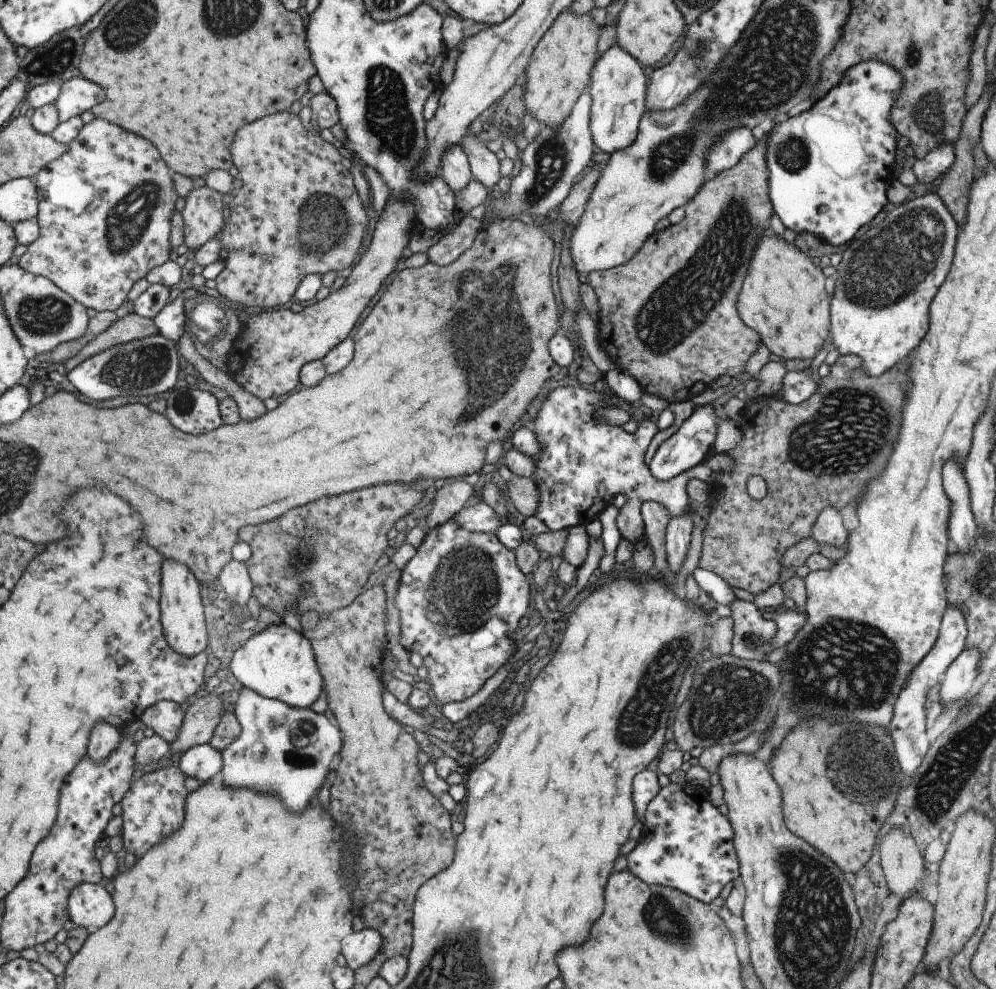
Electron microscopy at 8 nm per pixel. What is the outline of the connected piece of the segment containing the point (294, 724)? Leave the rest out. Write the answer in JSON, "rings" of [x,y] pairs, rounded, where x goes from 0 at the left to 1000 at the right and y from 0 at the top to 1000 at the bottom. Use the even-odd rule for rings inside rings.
{"rings":[[[243,694],[238,700],[232,718],[242,740],[221,760],[224,793],[232,797],[244,795],[260,801],[276,801],[292,821],[302,821],[326,789],[332,766],[343,752],[339,734],[332,732],[325,723],[288,714],[248,695]]]}

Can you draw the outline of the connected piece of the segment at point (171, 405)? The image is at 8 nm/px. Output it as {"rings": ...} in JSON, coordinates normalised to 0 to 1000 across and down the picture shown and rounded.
{"rings":[[[188,392],[186,396],[172,393],[168,398],[166,421],[170,427],[188,439],[204,439],[222,431],[219,405],[208,395]]]}

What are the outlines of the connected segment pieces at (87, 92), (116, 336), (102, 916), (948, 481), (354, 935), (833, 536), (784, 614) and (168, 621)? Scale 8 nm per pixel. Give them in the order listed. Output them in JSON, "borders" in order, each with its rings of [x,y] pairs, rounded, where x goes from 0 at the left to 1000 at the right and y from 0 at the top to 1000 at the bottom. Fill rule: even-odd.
{"borders":[[[[79,76],[60,84],[57,99],[53,104],[58,120],[63,123],[79,117],[85,111],[90,111],[91,107],[99,105],[101,101],[103,101],[103,91]]],[[[135,315],[117,323],[97,341],[92,342],[77,359],[65,366],[65,374],[70,375],[87,361],[130,345],[145,343],[159,338],[153,323],[147,323]]],[[[81,893],[70,900],[67,909],[68,928],[75,936],[101,938],[113,926],[113,914],[103,893]]],[[[957,465],[949,467],[949,471],[945,473],[945,479],[947,479],[947,495],[954,506],[953,552],[957,552],[955,558],[968,559],[978,551],[978,542],[980,541],[980,530],[974,515],[973,492],[967,479],[967,472],[964,469],[959,469]]],[[[377,939],[354,941],[343,948],[342,967],[346,969],[347,977],[355,982],[367,976],[382,962],[384,954],[384,946]]],[[[836,513],[826,515],[818,525],[814,542],[822,550],[832,550],[842,554],[848,550],[848,536],[844,532],[844,524]]],[[[792,611],[787,617],[776,621],[776,628],[779,640],[775,643],[773,652],[777,656],[788,653],[797,646],[809,628],[809,619],[799,611]]],[[[164,566],[164,570],[162,570],[162,603],[159,607],[161,630],[169,654],[184,663],[191,664],[210,656],[205,613],[201,602],[203,597],[196,581],[187,572],[176,566]]]]}

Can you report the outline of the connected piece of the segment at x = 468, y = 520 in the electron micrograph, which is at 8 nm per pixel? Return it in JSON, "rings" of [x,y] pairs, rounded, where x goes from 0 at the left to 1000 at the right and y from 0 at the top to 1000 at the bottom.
{"rings":[[[485,507],[469,516],[462,516],[452,526],[457,526],[462,533],[470,538],[479,537],[496,541],[501,532],[507,530]]]}

